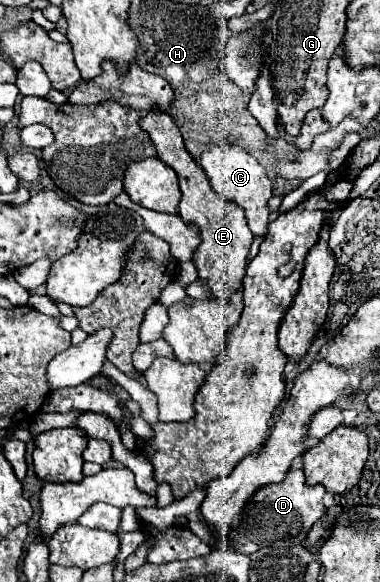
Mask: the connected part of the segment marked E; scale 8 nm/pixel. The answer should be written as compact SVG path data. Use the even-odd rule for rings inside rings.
M154 107L150 113L146 111L146 115L140 119L140 127L150 135L152 145L158 151L158 159L162 159L166 165L170 165L178 173L180 191L182 191L178 213L188 223L194 223L200 227L202 243L198 245L198 249L194 253L194 263L196 263L200 279L204 279L208 283L212 297L216 297L220 301L228 301L230 295L242 283L244 265L246 265L244 259L248 255L248 249L250 249L250 243L254 237L242 209L234 201L222 201L218 197L218 193L210 185L210 179L204 173L204 169L192 159L192 155L184 147L182 133L180 133L176 121L172 119L172 115Z

